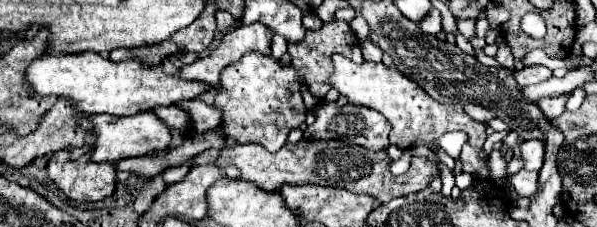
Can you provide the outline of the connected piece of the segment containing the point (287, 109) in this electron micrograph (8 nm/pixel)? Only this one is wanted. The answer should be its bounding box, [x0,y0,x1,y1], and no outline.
[214,53,306,153]

